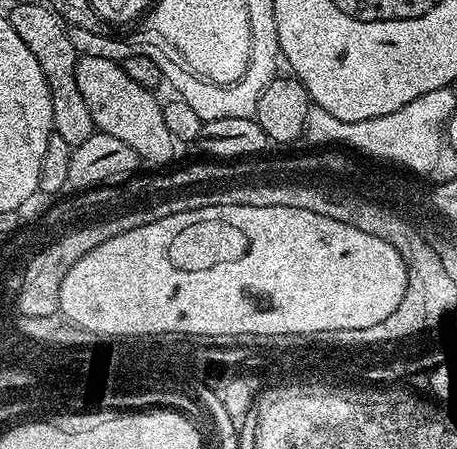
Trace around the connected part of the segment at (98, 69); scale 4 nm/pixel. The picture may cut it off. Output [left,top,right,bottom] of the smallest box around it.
[75,56,175,163]

